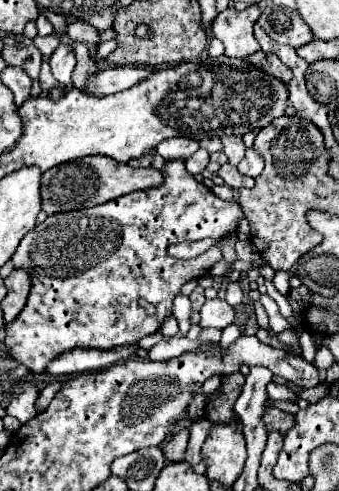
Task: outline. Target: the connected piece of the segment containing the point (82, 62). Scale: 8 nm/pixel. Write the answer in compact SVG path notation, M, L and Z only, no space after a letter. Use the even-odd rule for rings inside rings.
M75 43L73 49L75 49L75 55L77 55L77 67L73 71L73 85L83 91L87 81L99 71L99 67L97 67L95 59L91 57L91 51L85 43Z

